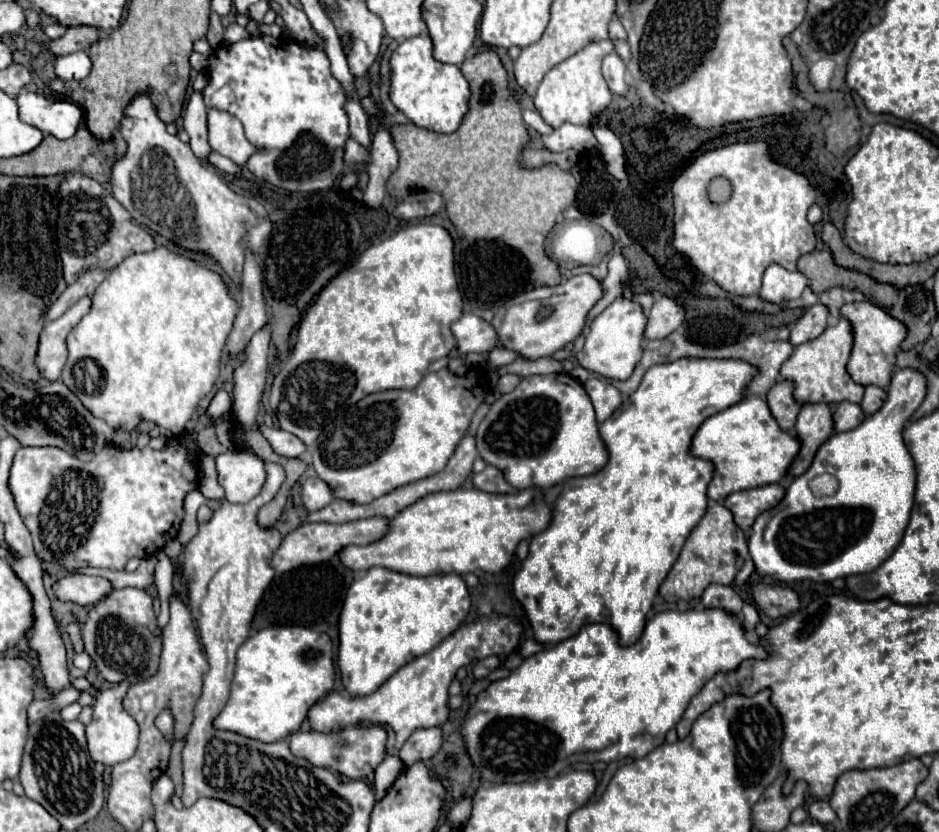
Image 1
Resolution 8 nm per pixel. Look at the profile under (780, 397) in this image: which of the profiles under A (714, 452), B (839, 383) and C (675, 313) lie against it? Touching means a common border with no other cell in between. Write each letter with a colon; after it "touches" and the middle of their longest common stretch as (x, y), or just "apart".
A: touches (775, 418)
B: touches (793, 390)
C: apart

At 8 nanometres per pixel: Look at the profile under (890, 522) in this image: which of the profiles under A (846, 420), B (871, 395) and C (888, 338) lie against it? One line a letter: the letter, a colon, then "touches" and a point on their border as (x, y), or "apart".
A: touches (851, 429)
B: touches (881, 405)
C: touches (890, 379)

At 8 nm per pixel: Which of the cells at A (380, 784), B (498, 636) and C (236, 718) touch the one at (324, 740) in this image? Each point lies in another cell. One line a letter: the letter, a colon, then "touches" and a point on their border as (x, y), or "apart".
A: touches (378, 765)
B: touches (347, 726)
C: touches (294, 733)

